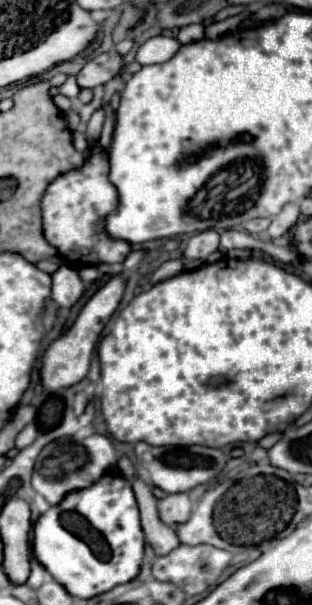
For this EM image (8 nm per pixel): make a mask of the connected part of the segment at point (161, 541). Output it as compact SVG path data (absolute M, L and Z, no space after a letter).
M143 478L133 480L133 492L139 502L141 512L141 528L145 532L145 540L153 546L157 556L169 554L169 550L175 550L181 542L175 534L175 530L161 522L157 512L157 500L151 494L151 486Z

